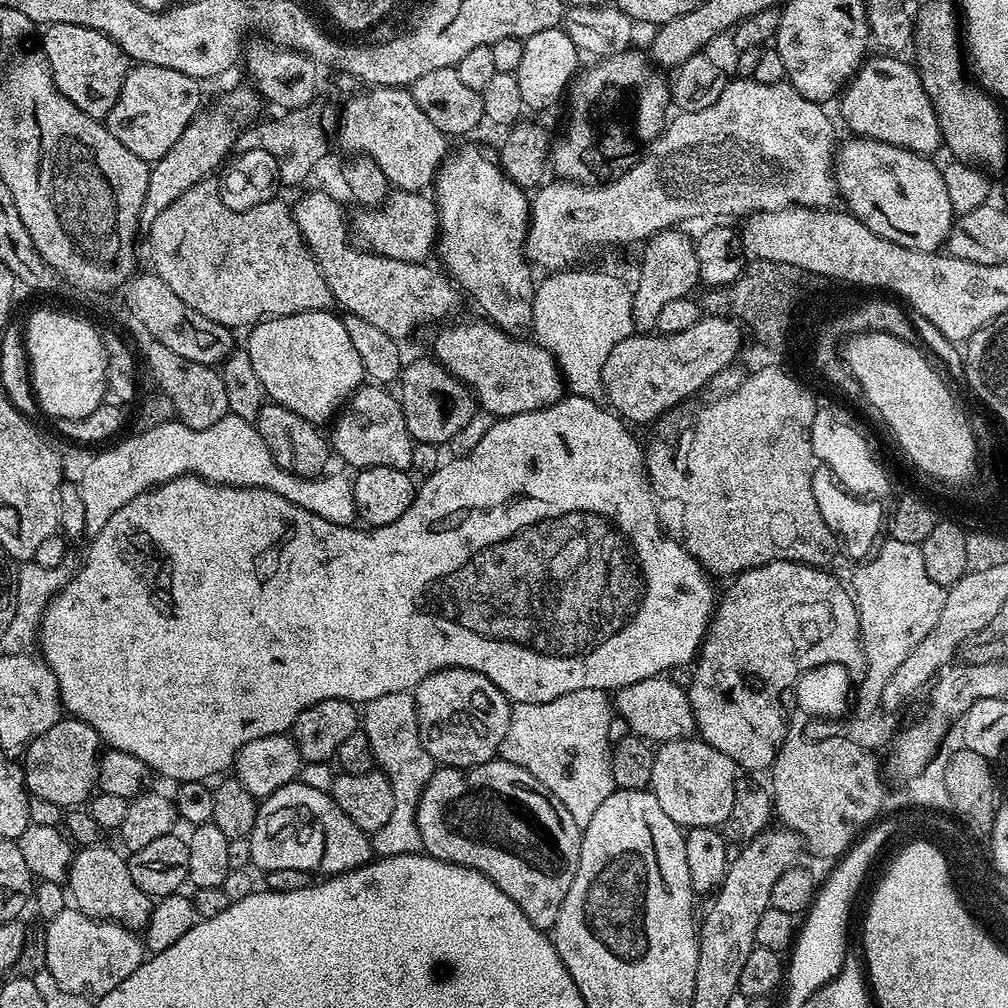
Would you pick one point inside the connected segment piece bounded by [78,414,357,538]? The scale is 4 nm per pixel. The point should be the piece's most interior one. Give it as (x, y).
(231, 452)

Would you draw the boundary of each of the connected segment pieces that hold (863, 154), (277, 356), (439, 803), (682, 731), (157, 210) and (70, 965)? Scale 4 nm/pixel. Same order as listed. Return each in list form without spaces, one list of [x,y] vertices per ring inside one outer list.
[[[848,138],[839,145],[838,155],[834,160],[834,179],[841,201],[845,200],[847,211],[857,216],[867,228],[874,230],[882,238],[890,242],[898,242],[898,246],[906,246],[910,250],[923,252],[940,252],[945,247],[948,235],[954,223],[954,213],[950,206],[950,194],[946,194],[946,182],[943,171],[935,168],[927,156],[919,152],[911,152],[898,146],[890,146],[886,142]]]
[[[325,310],[278,316],[275,320],[261,320],[247,333],[246,350],[250,354],[254,374],[258,374],[262,381],[265,397],[273,404],[286,406],[286,410],[294,410],[294,414],[317,426],[327,425],[339,413],[348,397],[366,380],[362,358],[358,358],[358,350],[354,350],[354,342],[350,342],[343,319],[334,313]]]
[[[499,758],[473,768],[437,767],[422,790],[416,818],[424,843],[423,851],[427,855],[473,868],[490,878],[490,882],[494,882],[494,886],[498,886],[498,890],[502,890],[502,894],[506,894],[506,898],[510,898],[536,928],[551,930],[554,922],[558,922],[558,910],[562,910],[566,890],[570,890],[578,870],[582,829],[574,822],[570,810],[566,810],[566,806],[562,806],[562,802],[558,802],[530,770],[522,770],[522,766]]]
[[[664,674],[652,676],[619,689],[614,696],[615,711],[623,717],[629,729],[635,735],[658,744],[665,740],[687,740],[696,732],[696,722],[685,685],[675,684],[668,679],[672,678]]]
[[[251,87],[248,88],[236,88],[229,94],[228,109],[225,112],[220,108],[197,112],[190,126],[182,130],[182,138],[178,138],[178,142],[166,150],[164,157],[149,167],[146,198],[140,211],[141,225],[151,225],[158,214],[162,214],[170,202],[174,202],[174,198],[182,198],[190,186],[209,179],[213,175],[212,171],[229,159],[238,135],[236,124],[247,125],[253,119],[251,116],[255,114],[256,107],[262,104],[261,97]]]
[[[66,906],[58,918],[47,921],[44,968],[70,994],[99,998],[110,994],[118,982],[126,982],[134,970],[144,963],[146,951],[137,933],[110,920],[95,920],[74,906]]]

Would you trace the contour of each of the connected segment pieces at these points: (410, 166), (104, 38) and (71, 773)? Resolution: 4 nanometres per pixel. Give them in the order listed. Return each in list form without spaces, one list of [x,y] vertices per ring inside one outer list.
[[[375,86],[360,91],[352,94],[357,96],[350,97],[340,112],[341,146],[348,154],[363,153],[378,162],[393,189],[402,192],[431,189],[436,171],[443,164],[444,157],[449,155],[449,137],[438,130],[422,110],[418,110],[418,102],[414,102],[411,91]]]
[[[50,24],[43,29],[42,47],[58,90],[87,116],[99,121],[108,117],[114,102],[118,102],[122,82],[130,67],[129,58],[118,42],[98,30],[90,30],[90,26]]]
[[[61,718],[46,730],[46,734],[38,734],[38,738],[31,740],[23,749],[24,785],[32,796],[54,802],[54,806],[61,810],[75,809],[97,791],[101,755],[102,741],[94,726],[86,726],[86,722],[75,718]]]

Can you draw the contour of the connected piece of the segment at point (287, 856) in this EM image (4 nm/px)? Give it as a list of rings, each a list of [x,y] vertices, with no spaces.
[[[300,783],[282,786],[259,801],[254,830],[247,839],[252,864],[261,873],[302,870],[309,874],[320,864],[323,875],[330,877],[369,863],[374,856],[369,833],[354,826],[325,789]]]

